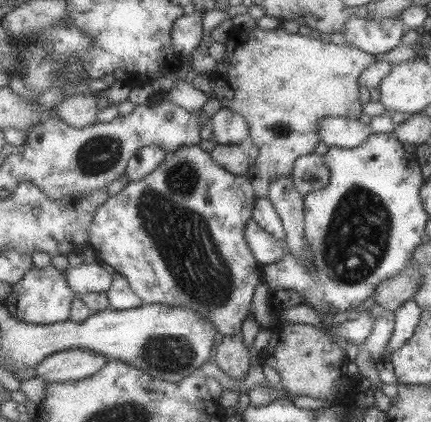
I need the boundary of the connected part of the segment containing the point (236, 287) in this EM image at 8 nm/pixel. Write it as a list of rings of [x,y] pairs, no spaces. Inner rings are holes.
[[[198,145],[180,147],[166,153],[162,162],[158,164],[153,172],[146,174],[144,178],[137,182],[130,181],[127,186],[121,189],[121,193],[108,198],[96,208],[88,229],[87,244],[100,262],[105,262],[108,266],[114,268],[116,273],[121,274],[127,280],[132,292],[140,298],[142,303],[189,308],[197,312],[201,318],[205,318],[215,328],[216,334],[222,334],[223,337],[238,334],[240,333],[242,321],[248,314],[252,313],[252,292],[254,286],[262,280],[263,276],[263,265],[256,262],[245,241],[245,222],[251,218],[251,210],[255,199],[253,188],[246,176],[230,174],[230,172],[218,166],[212,160],[212,157],[201,150]]]

